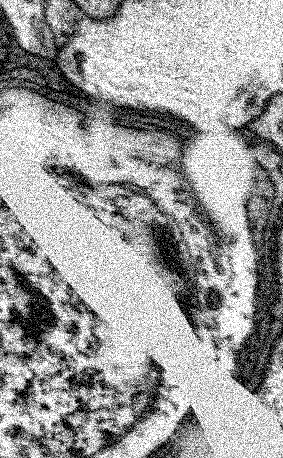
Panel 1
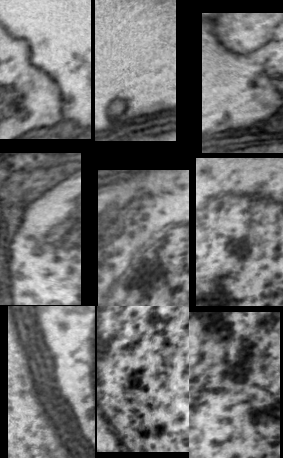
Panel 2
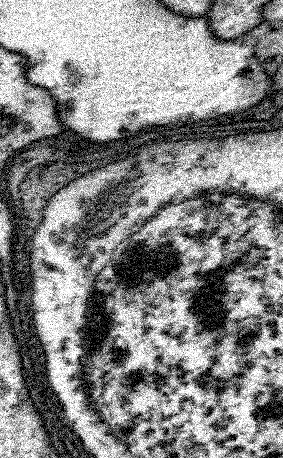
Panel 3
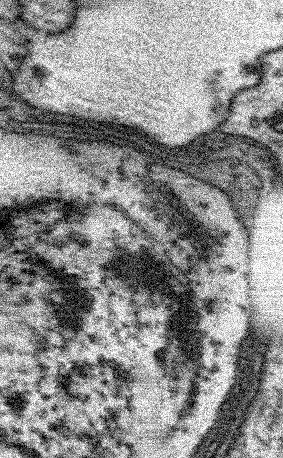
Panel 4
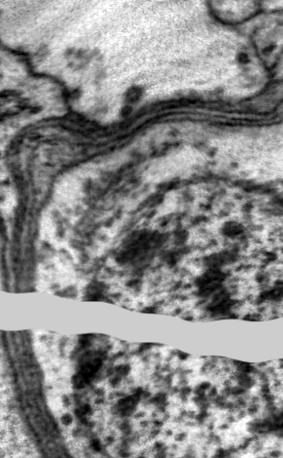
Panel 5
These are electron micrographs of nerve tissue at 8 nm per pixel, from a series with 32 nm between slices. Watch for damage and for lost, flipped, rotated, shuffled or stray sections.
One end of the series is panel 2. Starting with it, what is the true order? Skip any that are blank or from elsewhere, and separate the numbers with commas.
2, 5, 3, 4, 1

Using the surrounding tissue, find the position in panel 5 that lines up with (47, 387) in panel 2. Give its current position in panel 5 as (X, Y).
(32, 403)

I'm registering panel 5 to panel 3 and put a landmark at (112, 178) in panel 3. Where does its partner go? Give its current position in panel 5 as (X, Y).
(115, 165)

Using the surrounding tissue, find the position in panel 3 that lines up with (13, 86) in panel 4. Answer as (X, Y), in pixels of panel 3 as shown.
(269, 87)

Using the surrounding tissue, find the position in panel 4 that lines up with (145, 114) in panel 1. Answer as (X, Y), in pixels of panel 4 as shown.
(119, 128)

